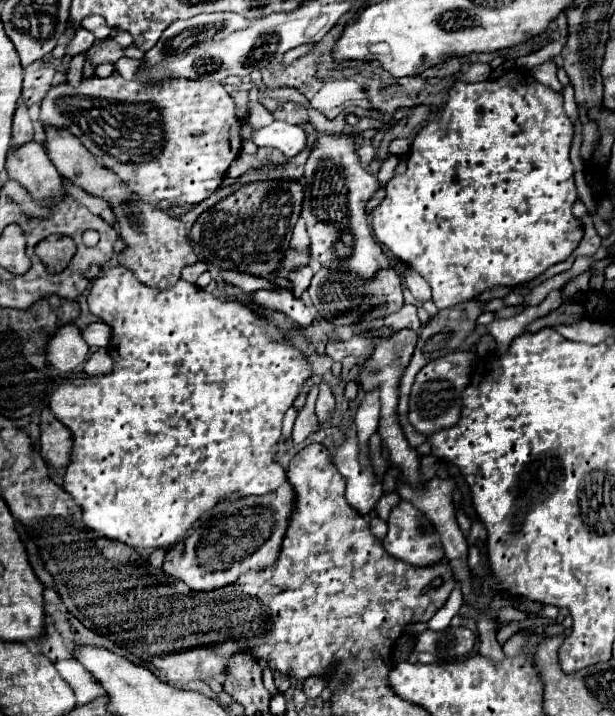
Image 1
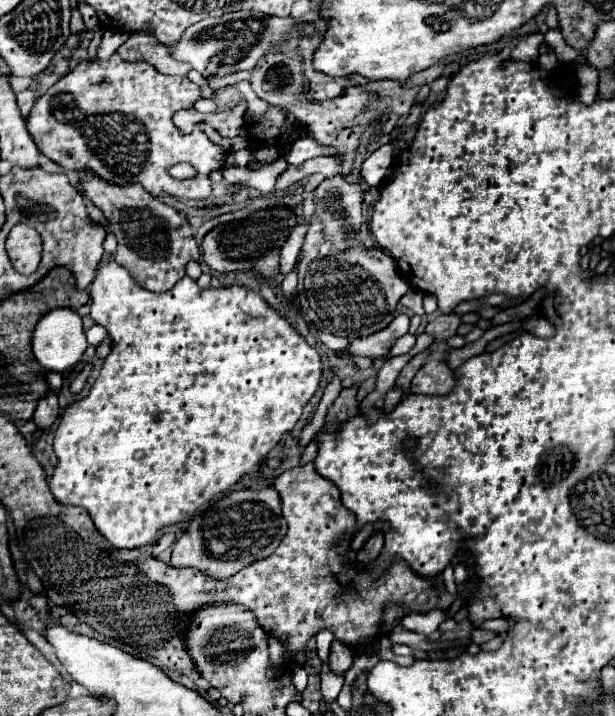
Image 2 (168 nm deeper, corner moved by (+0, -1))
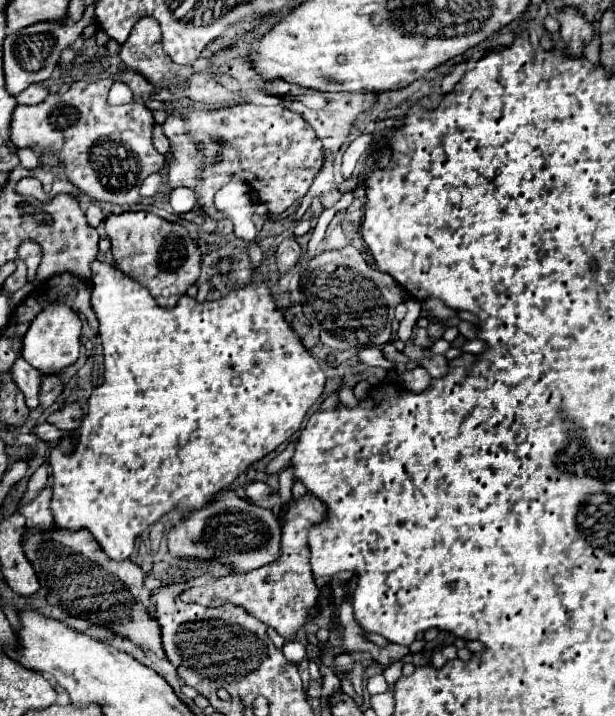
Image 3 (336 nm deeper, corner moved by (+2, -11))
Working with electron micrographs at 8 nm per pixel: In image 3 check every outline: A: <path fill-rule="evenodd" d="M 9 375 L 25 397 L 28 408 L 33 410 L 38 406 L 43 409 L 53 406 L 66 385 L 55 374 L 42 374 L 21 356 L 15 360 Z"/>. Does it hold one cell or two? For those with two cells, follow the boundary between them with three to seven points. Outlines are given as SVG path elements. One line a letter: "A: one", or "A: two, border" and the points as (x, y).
A: two, border (42, 374), (38, 390), (40, 405)

